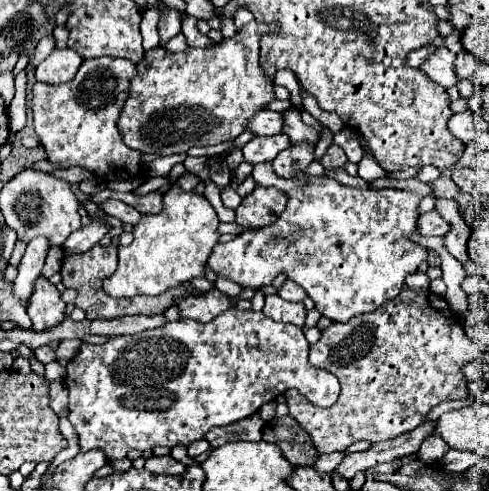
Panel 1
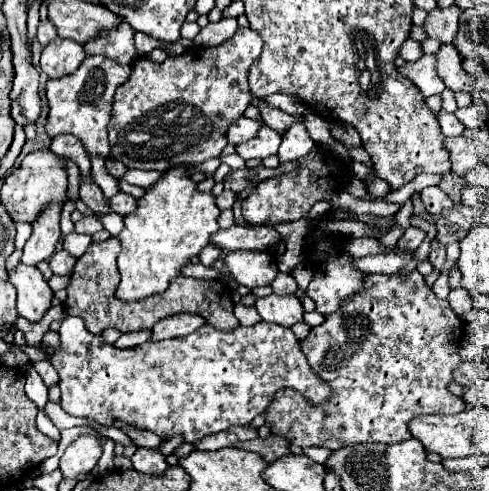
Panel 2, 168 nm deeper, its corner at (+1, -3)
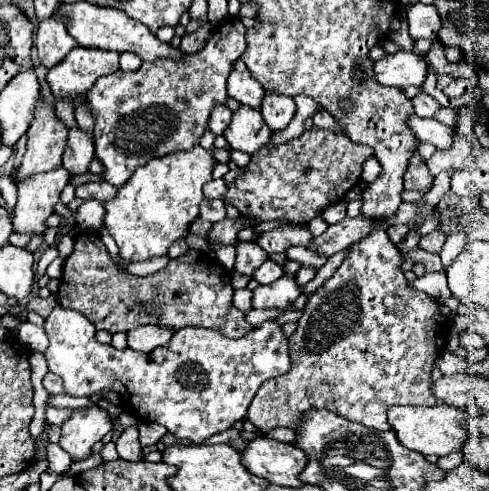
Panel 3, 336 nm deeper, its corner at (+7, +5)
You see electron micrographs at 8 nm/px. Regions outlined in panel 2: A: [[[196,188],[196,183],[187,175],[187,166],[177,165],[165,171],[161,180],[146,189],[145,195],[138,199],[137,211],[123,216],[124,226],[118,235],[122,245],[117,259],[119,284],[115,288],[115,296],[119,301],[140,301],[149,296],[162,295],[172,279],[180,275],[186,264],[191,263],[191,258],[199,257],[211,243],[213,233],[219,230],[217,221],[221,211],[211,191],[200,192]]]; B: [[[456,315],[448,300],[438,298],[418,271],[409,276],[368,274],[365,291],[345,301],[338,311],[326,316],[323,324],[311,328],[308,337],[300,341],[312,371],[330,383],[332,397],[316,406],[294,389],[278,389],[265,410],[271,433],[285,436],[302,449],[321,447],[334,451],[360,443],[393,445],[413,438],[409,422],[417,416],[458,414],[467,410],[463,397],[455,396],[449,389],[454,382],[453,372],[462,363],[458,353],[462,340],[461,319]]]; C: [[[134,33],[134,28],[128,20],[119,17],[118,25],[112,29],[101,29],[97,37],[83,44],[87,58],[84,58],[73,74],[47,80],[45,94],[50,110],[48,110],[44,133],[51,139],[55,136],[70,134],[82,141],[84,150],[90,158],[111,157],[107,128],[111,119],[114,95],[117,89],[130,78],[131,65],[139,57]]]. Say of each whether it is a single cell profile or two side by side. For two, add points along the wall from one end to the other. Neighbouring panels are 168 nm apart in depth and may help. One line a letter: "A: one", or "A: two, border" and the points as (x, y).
A: one
B: one
C: two, border (86, 56), (101, 54), (118, 63), (130, 65)

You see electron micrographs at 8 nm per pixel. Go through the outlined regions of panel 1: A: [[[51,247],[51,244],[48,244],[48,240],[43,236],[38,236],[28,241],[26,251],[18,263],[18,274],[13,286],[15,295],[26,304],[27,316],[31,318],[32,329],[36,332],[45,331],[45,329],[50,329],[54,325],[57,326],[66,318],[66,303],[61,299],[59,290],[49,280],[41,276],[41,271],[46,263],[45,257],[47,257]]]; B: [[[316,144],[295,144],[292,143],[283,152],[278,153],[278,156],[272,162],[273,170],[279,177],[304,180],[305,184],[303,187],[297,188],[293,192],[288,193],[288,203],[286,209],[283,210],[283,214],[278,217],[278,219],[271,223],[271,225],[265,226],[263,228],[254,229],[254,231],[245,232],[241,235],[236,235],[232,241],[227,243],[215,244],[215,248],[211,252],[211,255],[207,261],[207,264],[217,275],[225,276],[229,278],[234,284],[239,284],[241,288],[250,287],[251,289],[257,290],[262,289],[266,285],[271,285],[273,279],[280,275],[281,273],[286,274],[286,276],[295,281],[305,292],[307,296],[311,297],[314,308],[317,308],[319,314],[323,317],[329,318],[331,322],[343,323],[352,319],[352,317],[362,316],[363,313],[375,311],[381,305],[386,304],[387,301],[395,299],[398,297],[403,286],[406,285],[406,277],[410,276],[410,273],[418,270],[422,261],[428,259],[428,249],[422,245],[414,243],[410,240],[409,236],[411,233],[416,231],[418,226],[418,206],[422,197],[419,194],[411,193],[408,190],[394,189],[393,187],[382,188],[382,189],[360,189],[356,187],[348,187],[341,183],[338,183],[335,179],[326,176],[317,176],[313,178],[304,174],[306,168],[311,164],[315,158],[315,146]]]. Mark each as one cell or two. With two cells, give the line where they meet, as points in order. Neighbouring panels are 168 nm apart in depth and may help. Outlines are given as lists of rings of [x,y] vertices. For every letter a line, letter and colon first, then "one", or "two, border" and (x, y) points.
A: two, border (40, 276), (33, 283), (27, 303)
B: one

